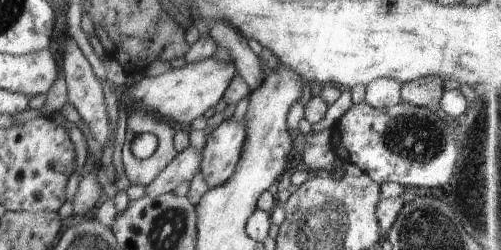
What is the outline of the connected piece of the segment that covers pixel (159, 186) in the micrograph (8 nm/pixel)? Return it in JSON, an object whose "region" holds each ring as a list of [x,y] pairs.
{"region":[[[188,147],[176,155],[168,166],[146,188],[146,196],[157,197],[178,187],[181,182],[188,182],[200,172],[202,155],[198,149]]]}

